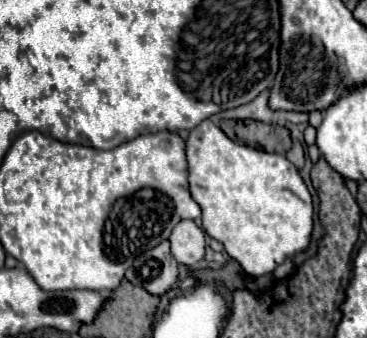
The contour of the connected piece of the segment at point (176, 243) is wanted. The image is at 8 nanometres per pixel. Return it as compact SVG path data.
M179 221L169 237L171 253L181 265L195 265L205 255L205 235L195 221Z

